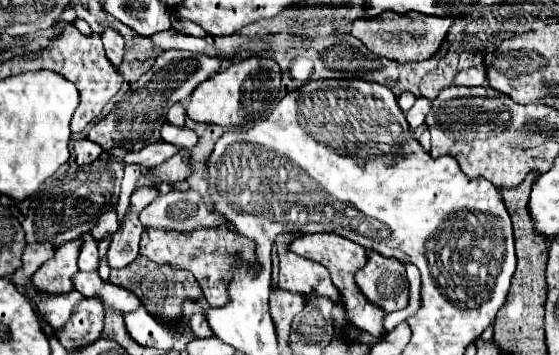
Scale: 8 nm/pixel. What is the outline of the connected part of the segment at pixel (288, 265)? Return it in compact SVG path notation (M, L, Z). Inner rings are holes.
M284 233L276 238L275 244L277 245L277 253L279 253L279 287L295 291L295 293L303 293L303 295L317 293L317 295L331 297L335 301L335 309L333 309L335 325L339 329L351 325L345 319L343 307L339 303L339 293L331 283L329 271L323 265L309 261L305 257L299 257L287 249L289 241L293 241L299 235L302 234Z

